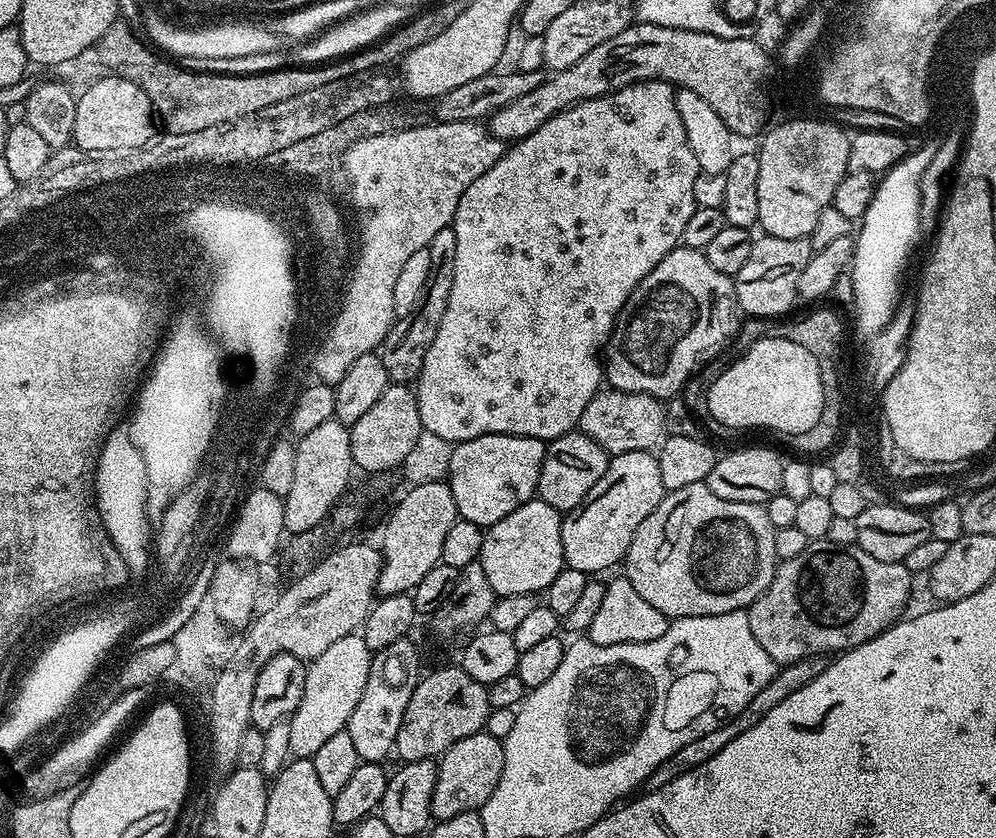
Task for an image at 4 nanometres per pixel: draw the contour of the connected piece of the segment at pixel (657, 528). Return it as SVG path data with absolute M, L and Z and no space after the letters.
M707 483L682 486L682 490L665 494L646 522L634 530L634 538L622 561L622 572L644 601L650 602L654 610L662 610L662 614L669 618L747 610L764 593L766 586L770 586L776 573L776 529L767 517L763 504L718 498Z

